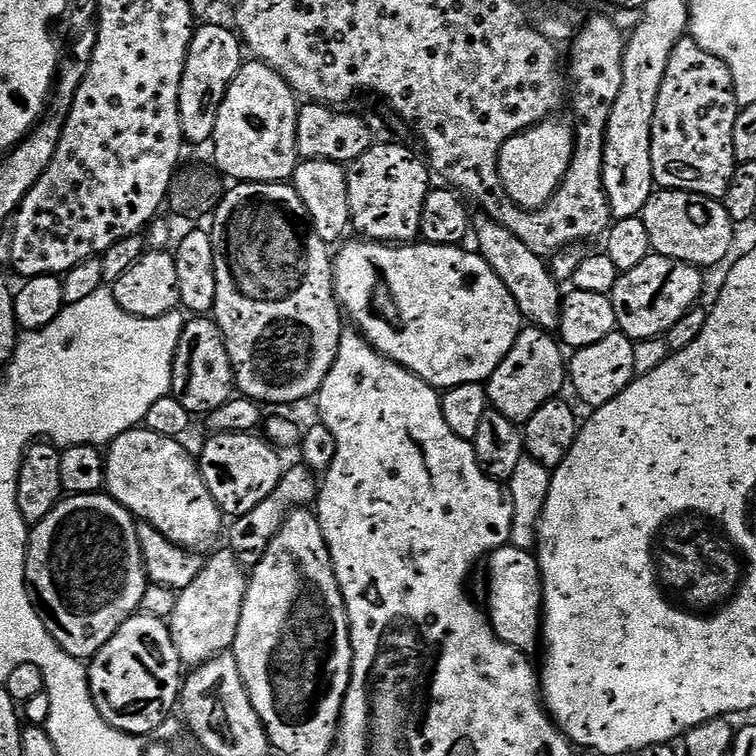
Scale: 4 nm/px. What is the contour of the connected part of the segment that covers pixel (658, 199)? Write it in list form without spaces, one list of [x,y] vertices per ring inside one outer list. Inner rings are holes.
[[[657,189],[647,200],[640,217],[646,222],[655,255],[685,261],[699,268],[714,267],[724,258],[732,243],[734,221],[721,201],[708,196]]]

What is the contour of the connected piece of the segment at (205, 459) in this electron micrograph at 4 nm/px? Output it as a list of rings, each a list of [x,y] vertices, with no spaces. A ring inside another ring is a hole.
[[[217,432],[209,437],[198,454],[200,472],[221,513],[235,520],[252,512],[275,492],[286,468],[280,452],[255,433]]]

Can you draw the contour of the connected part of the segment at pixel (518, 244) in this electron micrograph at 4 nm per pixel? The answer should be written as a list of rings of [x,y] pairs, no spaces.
[[[480,214],[474,220],[474,240],[476,236],[475,251],[480,253],[486,262],[490,262],[490,270],[502,278],[506,290],[510,290],[510,298],[518,306],[521,317],[529,325],[545,330],[556,330],[560,326],[560,306],[562,303],[561,281],[552,274],[549,261],[543,256],[534,254],[522,238],[502,226],[498,221],[491,220],[489,216]]]

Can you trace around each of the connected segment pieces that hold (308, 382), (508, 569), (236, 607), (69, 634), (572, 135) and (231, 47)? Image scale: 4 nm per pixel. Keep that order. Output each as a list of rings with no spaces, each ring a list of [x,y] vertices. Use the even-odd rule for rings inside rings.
[[[240,182],[225,191],[210,222],[218,278],[214,319],[230,350],[239,395],[261,406],[296,404],[307,396],[315,397],[334,366],[346,324],[332,285],[333,253],[313,230],[302,198],[288,182]]]
[[[505,546],[503,548],[496,549],[491,556],[487,557],[486,565],[488,564],[488,608],[486,604],[486,615],[489,620],[492,621],[492,629],[498,634],[498,638],[502,642],[506,642],[510,646],[514,646],[519,652],[525,654],[532,654],[532,651],[536,648],[536,643],[539,645],[542,640],[542,613],[544,610],[544,581],[540,578],[540,565],[537,557],[532,556],[528,552],[523,552],[520,548],[512,548],[513,546]]]
[[[232,551],[215,552],[204,560],[204,569],[198,578],[194,578],[190,586],[179,589],[176,597],[170,627],[174,646],[184,666],[199,666],[215,656],[225,655],[236,640],[238,622],[242,622],[249,573]]]
[[[95,492],[85,496],[65,495],[57,504],[55,510],[50,514],[46,514],[46,518],[42,518],[42,522],[34,525],[28,533],[28,557],[24,567],[24,578],[28,582],[28,591],[32,594],[37,612],[44,619],[48,633],[60,643],[60,648],[75,656],[77,660],[91,661],[92,657],[100,653],[102,646],[106,646],[106,642],[110,642],[110,638],[114,638],[117,630],[128,619],[140,612],[140,603],[150,583],[148,573],[144,570],[144,559],[142,558],[142,546],[138,538],[138,521],[136,517],[131,512],[126,511],[113,496],[109,496],[104,492]]]
[[[549,118],[535,124],[524,132],[519,132],[502,146],[498,174],[500,185],[517,206],[525,210],[545,208],[560,189],[560,183],[572,165],[572,155],[576,153],[576,132],[564,120]]]
[[[212,22],[201,23],[204,25],[201,28],[199,25],[192,33],[188,57],[184,63],[182,86],[178,94],[180,121],[185,141],[189,145],[207,145],[211,141],[218,122],[218,110],[226,98],[226,90],[234,82],[240,65],[246,60],[242,41],[229,25],[228,29],[224,24],[208,23]]]

